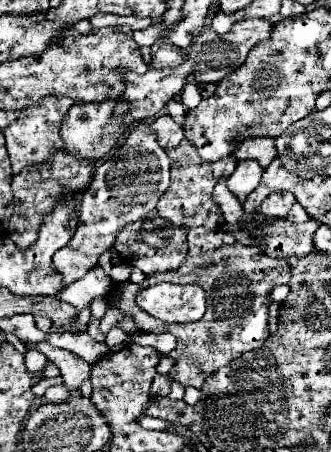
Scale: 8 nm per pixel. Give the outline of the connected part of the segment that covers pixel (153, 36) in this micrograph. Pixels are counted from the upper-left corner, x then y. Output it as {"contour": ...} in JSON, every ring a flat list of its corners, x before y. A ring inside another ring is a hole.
{"contour":[[153,23,151,27,143,29,143,31,135,31,133,33,133,39,139,47,143,45,153,45,155,41,159,41,159,23]]}

